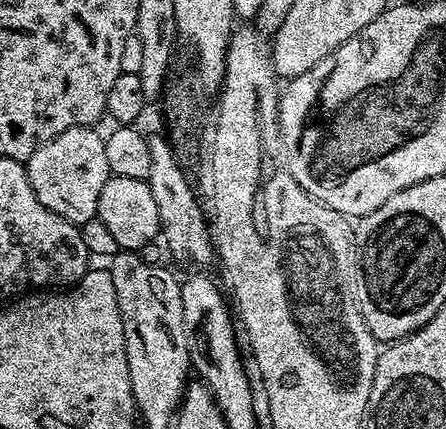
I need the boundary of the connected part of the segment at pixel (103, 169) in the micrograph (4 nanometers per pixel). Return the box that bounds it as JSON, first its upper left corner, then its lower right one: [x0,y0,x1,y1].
[27,125,110,227]

